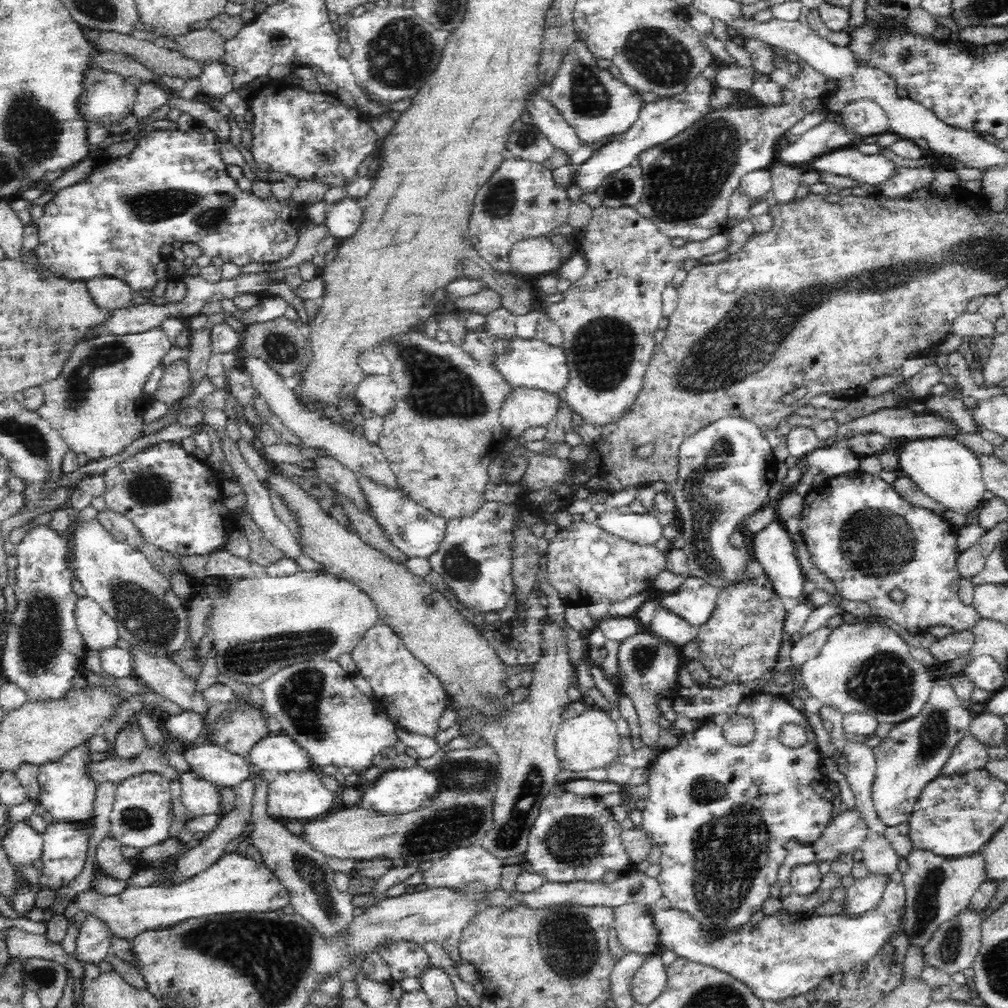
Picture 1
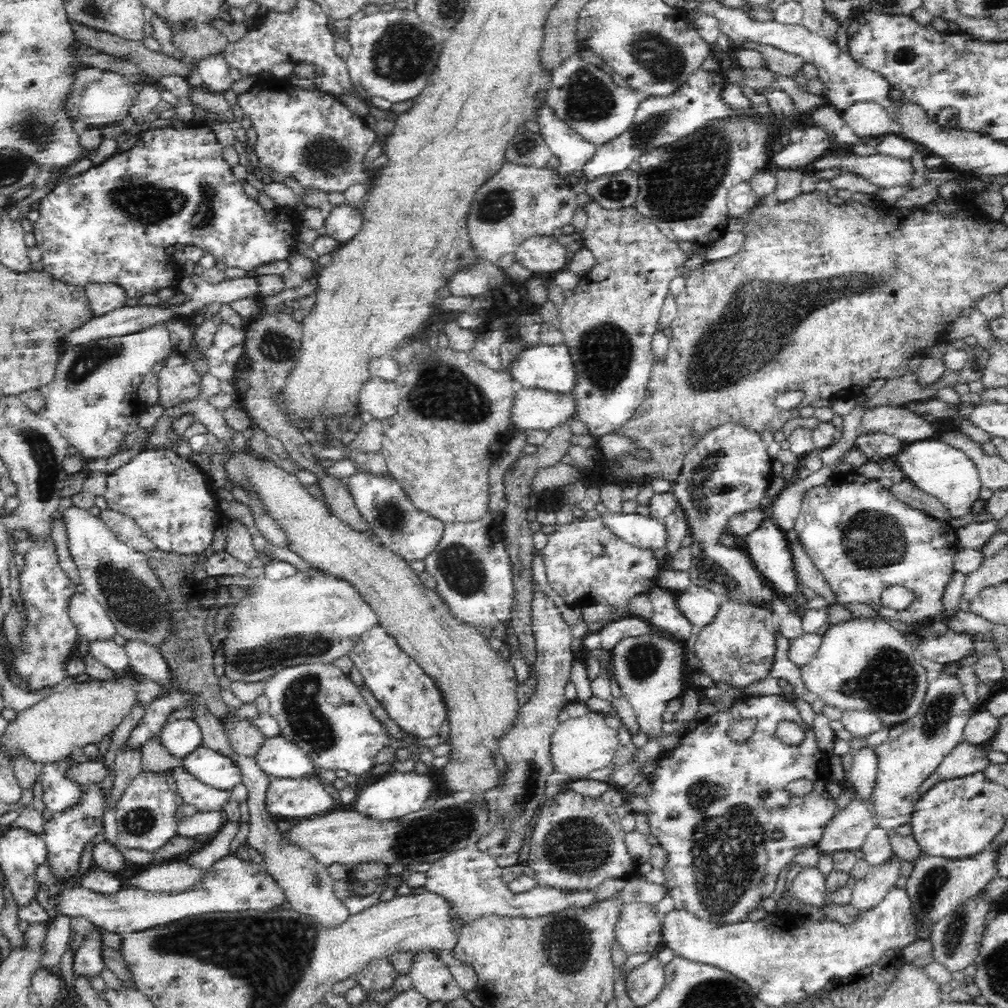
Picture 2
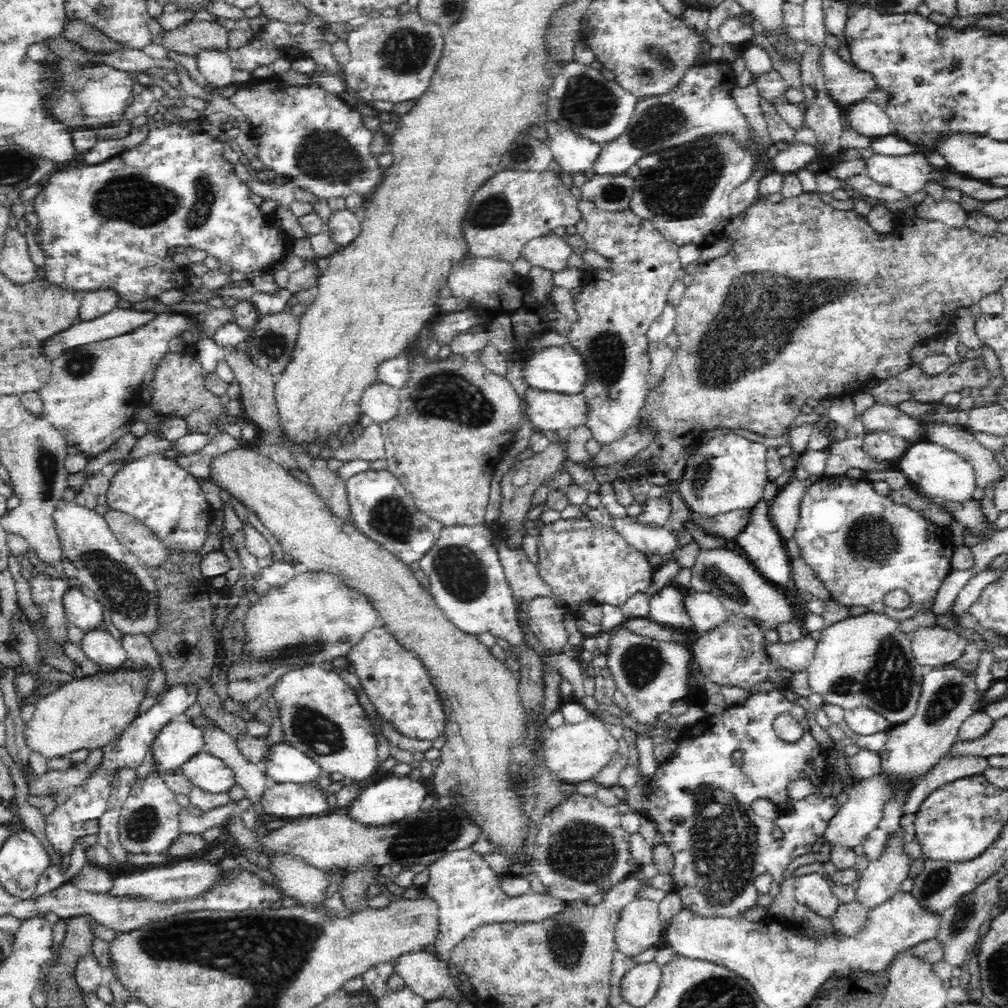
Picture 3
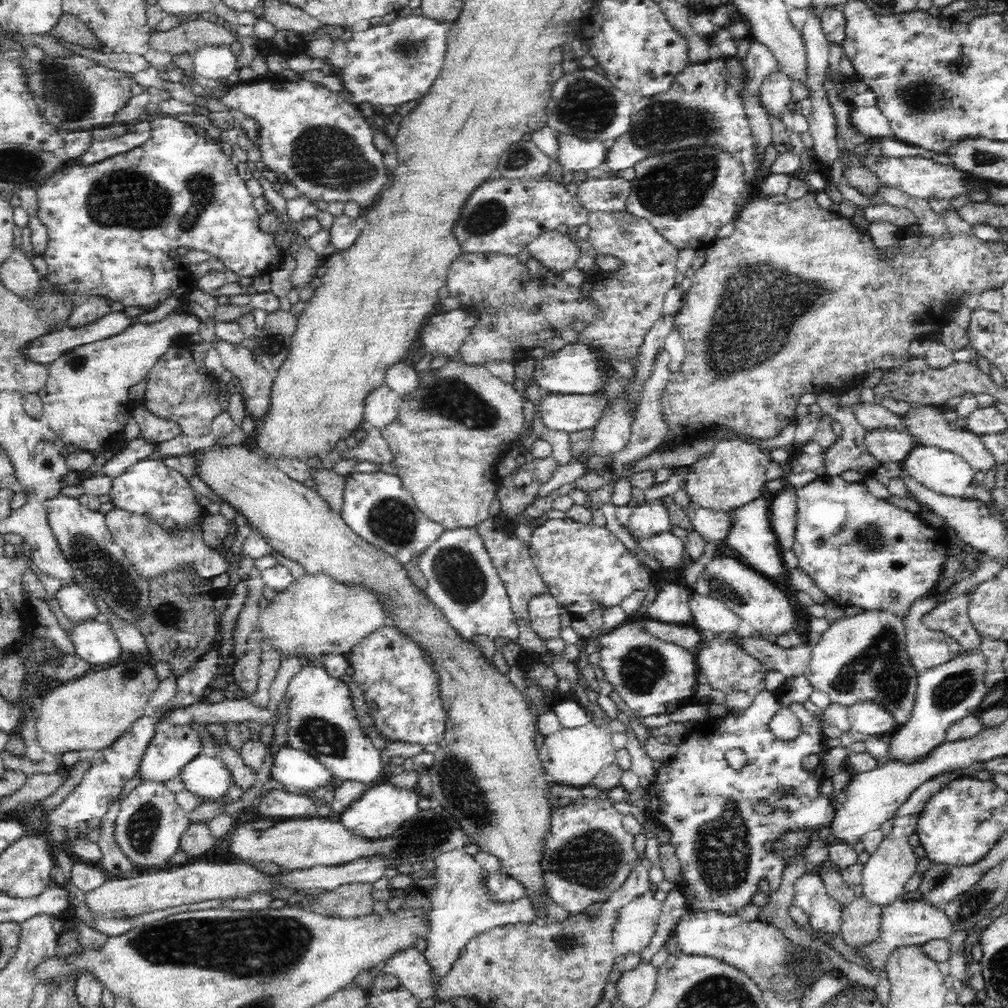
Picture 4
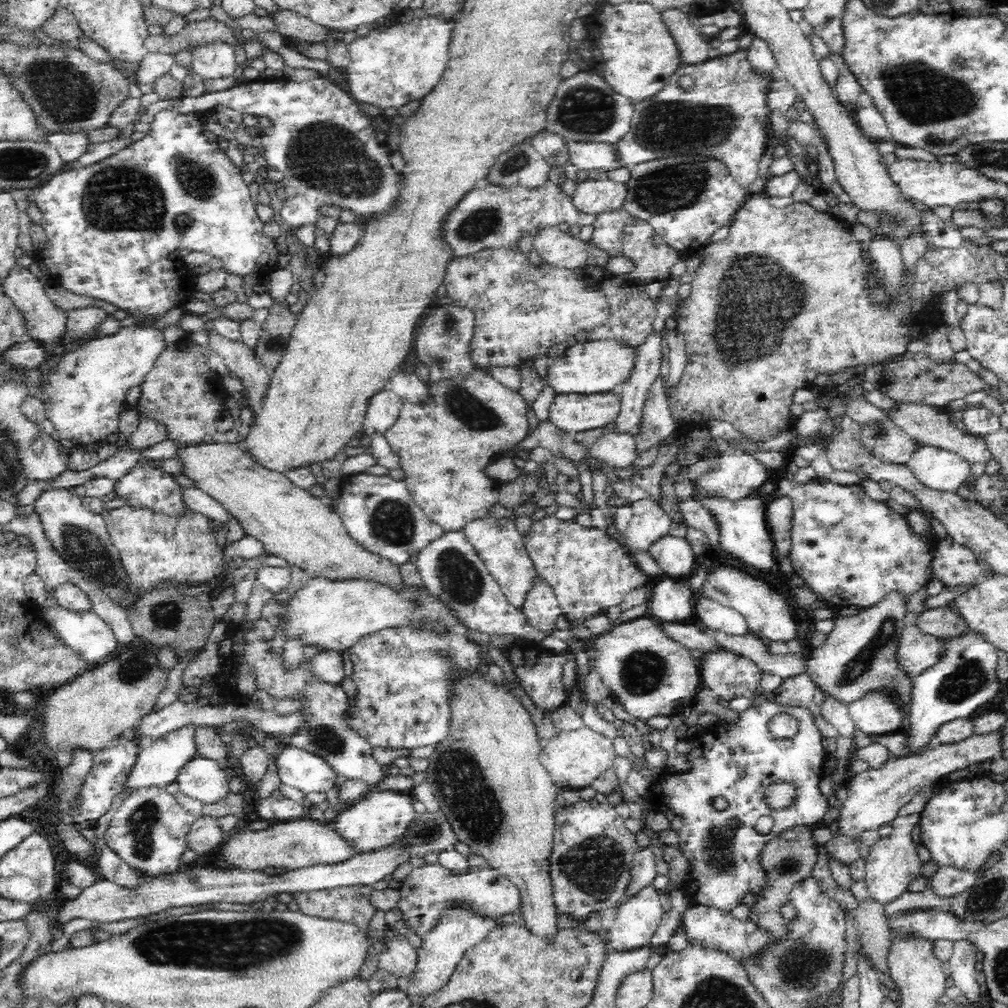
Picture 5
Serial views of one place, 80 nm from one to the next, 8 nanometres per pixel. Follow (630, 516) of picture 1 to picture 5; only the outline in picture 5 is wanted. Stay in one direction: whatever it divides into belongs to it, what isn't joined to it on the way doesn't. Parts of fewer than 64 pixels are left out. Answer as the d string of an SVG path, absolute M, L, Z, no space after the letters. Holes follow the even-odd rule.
M676 536L658 538L647 546L647 552L659 563L665 574L672 578L688 576L698 559L685 538Z

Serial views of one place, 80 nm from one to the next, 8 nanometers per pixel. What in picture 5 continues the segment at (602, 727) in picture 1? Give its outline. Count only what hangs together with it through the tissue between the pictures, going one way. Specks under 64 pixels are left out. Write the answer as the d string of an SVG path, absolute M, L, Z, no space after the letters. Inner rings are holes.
M584 725L579 730L572 730L572 732L557 732L550 740L543 743L539 760L550 774L556 787L579 790L591 787L592 782L602 772L612 768L616 756L618 755L615 754L612 738L608 738L600 732L594 732L592 728Z

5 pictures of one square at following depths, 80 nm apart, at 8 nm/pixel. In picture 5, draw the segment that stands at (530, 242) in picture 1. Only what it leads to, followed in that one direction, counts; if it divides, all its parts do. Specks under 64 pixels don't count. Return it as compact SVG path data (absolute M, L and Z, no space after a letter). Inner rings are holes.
M558 227L540 230L534 237L533 247L544 264L558 269L572 271L588 264L588 243Z

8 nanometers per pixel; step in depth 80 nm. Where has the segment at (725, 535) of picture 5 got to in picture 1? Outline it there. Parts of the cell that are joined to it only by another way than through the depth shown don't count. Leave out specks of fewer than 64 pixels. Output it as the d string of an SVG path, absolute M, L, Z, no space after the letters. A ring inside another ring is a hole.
M778 520L770 522L764 530L760 530L760 533L755 534L753 543L751 553L756 557L758 567L770 577L776 593L780 596L786 596L786 598L794 598L794 600L807 600L808 595L804 592L806 576L800 567L794 542L792 542L790 534L786 531L785 525L778 522Z

